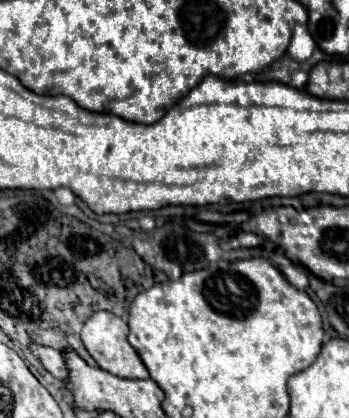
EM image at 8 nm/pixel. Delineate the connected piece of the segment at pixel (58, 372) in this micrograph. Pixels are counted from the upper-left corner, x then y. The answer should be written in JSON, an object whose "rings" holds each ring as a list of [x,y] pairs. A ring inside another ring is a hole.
{"rings":[[[33,342],[27,348],[43,364],[43,368],[47,372],[51,372],[59,380],[65,380],[67,378],[67,368],[65,368],[65,362],[63,362],[63,356],[59,354],[59,350],[53,350],[53,348],[41,346],[41,344],[33,344]]]}

